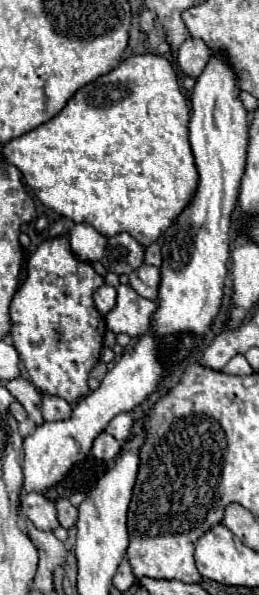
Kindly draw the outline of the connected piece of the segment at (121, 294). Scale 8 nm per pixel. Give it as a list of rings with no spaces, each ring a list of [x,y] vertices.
[[[118,286],[116,306],[106,314],[106,326],[114,334],[128,334],[130,338],[138,338],[150,332],[152,314],[158,304],[142,298],[130,286]]]

